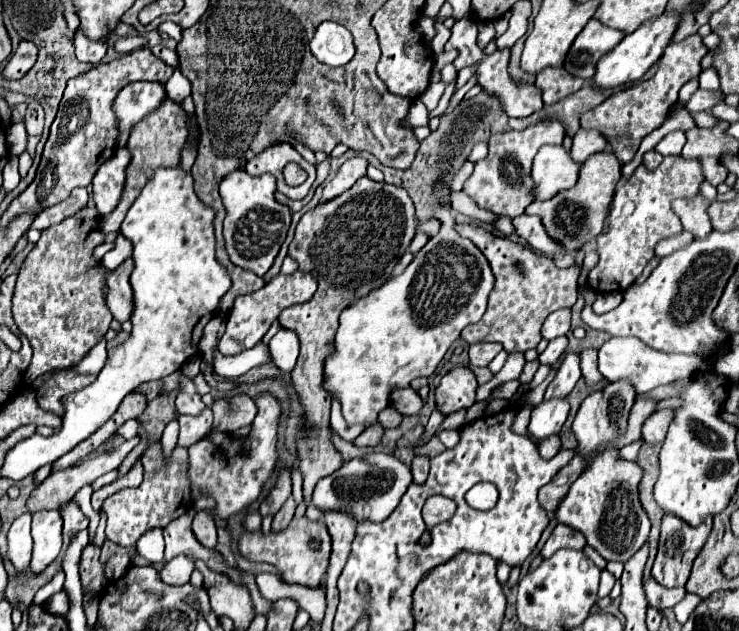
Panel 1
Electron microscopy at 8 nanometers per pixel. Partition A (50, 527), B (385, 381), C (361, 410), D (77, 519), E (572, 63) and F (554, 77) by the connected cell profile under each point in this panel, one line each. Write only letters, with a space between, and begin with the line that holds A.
A
B C
D
E
F

